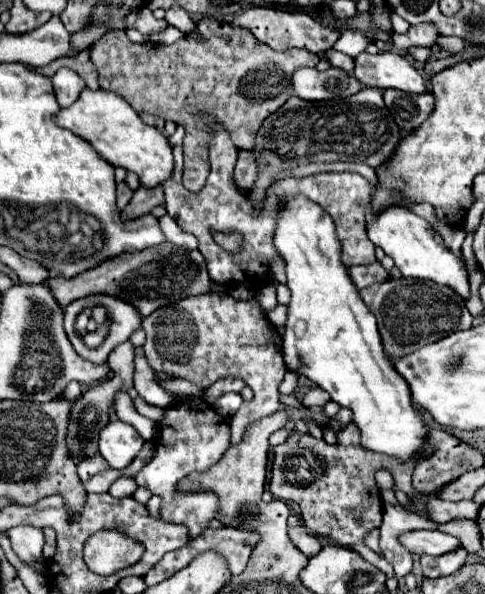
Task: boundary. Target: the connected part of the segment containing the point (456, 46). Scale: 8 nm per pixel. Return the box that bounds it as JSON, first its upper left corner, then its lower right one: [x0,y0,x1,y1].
[435,35,465,54]

